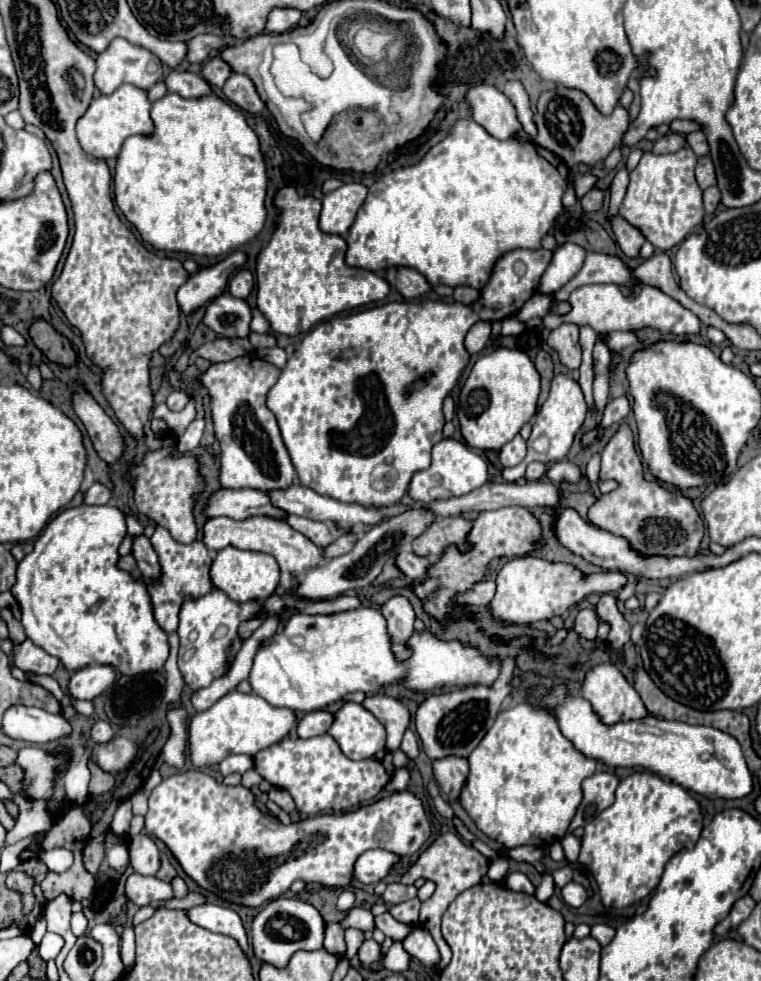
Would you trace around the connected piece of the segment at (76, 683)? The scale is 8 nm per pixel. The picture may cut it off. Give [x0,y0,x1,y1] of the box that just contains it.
[69,664,117,700]

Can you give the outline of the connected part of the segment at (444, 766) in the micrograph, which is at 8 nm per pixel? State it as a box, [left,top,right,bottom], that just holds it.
[433,756,469,800]

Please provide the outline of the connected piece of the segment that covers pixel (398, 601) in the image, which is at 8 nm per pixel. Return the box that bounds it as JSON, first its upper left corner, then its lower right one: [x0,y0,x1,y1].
[381,596,415,658]

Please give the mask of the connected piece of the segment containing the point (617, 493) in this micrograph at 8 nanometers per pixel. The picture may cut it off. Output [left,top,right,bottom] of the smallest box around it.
[589,426,705,556]

